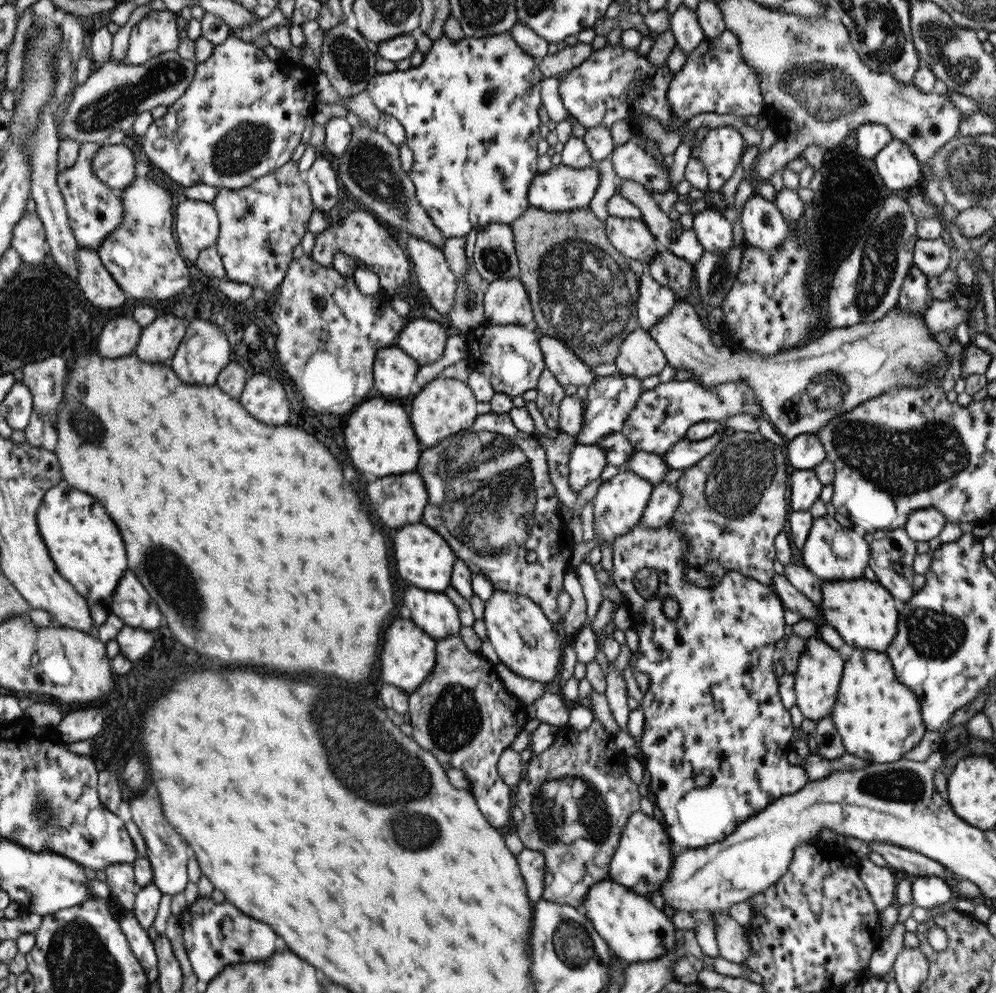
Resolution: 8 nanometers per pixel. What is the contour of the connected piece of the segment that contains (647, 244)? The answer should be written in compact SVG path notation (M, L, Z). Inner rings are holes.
M608 215L604 229L611 248L619 256L641 260L641 263L645 265L653 258L653 255L659 254L655 238L642 220Z

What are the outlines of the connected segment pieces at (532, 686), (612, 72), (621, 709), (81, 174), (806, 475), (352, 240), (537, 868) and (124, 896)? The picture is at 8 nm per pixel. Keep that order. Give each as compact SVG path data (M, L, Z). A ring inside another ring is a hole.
M497 662L494 667L503 686L511 695L522 701L525 706L530 705L537 697L546 692L540 682L517 676L504 664Z
M606 42L603 47L593 49L579 66L559 73L557 79L558 94L568 118L574 118L585 129L597 126L611 129L620 120L652 118L670 134L688 123L671 116L666 92L672 74L666 62L653 65L645 55L639 55L637 49L624 49Z
M608 663L607 676L604 679L606 680L604 696L608 708L613 716L613 720L617 723L617 727L619 727L619 730L625 732L630 711L627 704L627 697L625 697L625 680L623 680L622 676L619 676L617 671L613 669L613 663Z
M95 142L81 143L74 163L56 177L56 186L64 202L68 225L79 249L97 250L102 240L117 228L122 217L120 201L122 191L105 186L91 171L91 159L99 148L100 144Z
M794 469L790 470L788 486L790 510L808 511L819 499L822 484L813 469Z
M351 211L341 218L340 222L333 222L319 234L316 234L316 241L310 256L314 261L322 265L332 266L331 259L335 252L341 252L355 261L357 265L366 266L378 276L378 285L381 290L393 298L394 290L401 289L408 296L414 296L409 282L411 274L409 271L409 261L403 255L401 248L397 246L394 234L384 226L371 212Z
M523 847L514 857L525 885L527 898L533 903L537 902L542 898L541 893L544 885L545 860L542 852Z
M123 862L109 865L103 869L103 872L107 886L113 894L116 894L116 904L119 904L123 909L131 910L137 890L131 863Z

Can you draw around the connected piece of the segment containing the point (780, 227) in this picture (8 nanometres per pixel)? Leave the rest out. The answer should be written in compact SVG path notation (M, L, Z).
M752 194L741 208L741 228L744 241L763 253L781 247L788 235L789 226L774 203Z

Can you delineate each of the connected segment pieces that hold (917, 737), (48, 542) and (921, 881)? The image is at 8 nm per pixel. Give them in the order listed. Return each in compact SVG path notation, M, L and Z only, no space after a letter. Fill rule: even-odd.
M854 649L843 664L838 691L829 717L837 730L844 752L869 763L888 763L911 757L912 748L925 736L916 696L902 685L893 674L893 668L885 652Z
M61 480L44 492L36 510L36 525L55 570L79 597L93 604L106 603L125 570L125 552L121 536L101 504Z
M937 876L912 877L910 895L915 907L926 909L946 903L952 897L949 882Z

